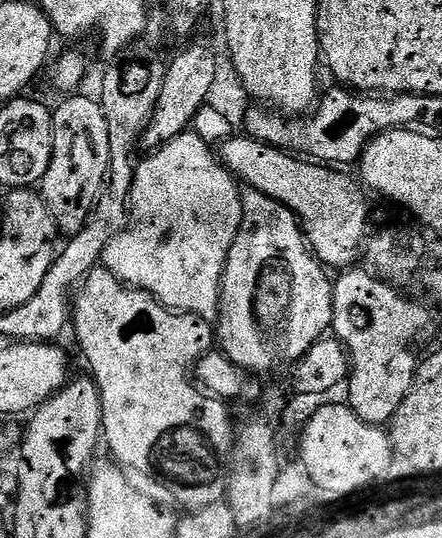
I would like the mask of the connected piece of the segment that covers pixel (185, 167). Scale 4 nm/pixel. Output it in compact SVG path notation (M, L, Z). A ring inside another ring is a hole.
M194 131L177 135L169 143L154 150L135 167L131 188L129 224L103 252L102 268L132 289L142 289L165 308L180 313L192 313L214 322L219 316L219 296L223 290L223 272L229 251L243 222L241 185L224 167L216 150Z

